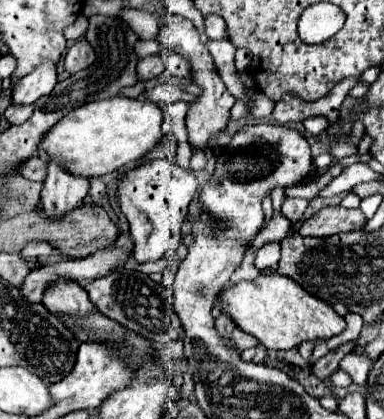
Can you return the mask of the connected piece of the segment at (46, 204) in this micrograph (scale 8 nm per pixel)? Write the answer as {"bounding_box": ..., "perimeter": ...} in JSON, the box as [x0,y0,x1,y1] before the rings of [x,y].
{"bounding_box":[40,159,90,219],"perimeter":[[[50,159],[40,205],[46,209],[46,215],[50,219],[58,219],[62,217],[62,213],[82,203],[82,199],[88,193],[88,187],[90,179],[72,175],[70,171],[60,167],[56,159]]]}

